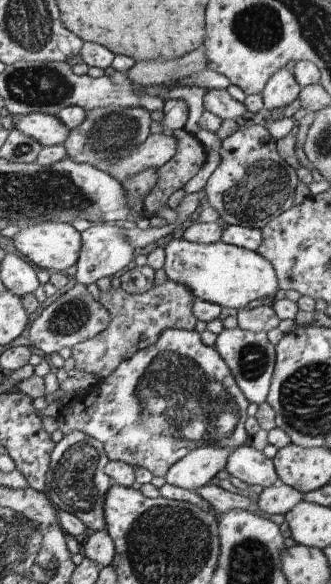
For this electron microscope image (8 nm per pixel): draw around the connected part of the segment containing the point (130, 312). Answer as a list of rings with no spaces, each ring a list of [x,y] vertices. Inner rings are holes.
[[[167,280],[161,285],[151,286],[141,294],[129,294],[120,288],[111,286],[107,291],[101,291],[99,301],[110,312],[110,323],[107,328],[85,342],[74,345],[71,349],[75,361],[75,368],[81,374],[85,372],[99,374],[103,379],[110,375],[120,365],[121,361],[130,359],[141,349],[154,345],[160,334],[167,329],[182,328],[185,330],[194,330],[197,319],[193,314],[194,296],[189,292],[186,286]]]

